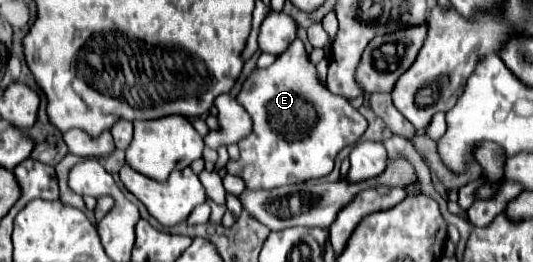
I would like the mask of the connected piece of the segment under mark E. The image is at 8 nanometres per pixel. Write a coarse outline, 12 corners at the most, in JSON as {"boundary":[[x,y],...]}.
{"boundary":[[301,40],[237,94],[251,190],[327,176],[367,120]]}

